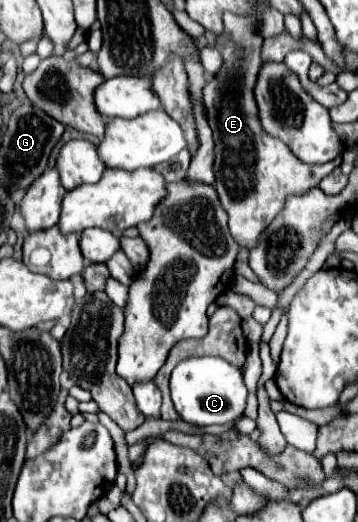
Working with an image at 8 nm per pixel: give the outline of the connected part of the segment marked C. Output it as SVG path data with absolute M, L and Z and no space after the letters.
M189 357L181 361L169 379L171 399L179 417L191 425L227 425L243 415L247 405L247 387L241 369L227 365L221 357Z

